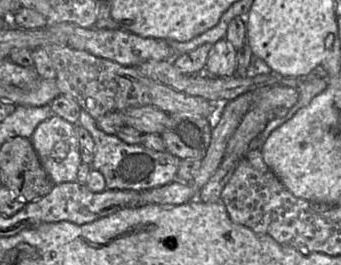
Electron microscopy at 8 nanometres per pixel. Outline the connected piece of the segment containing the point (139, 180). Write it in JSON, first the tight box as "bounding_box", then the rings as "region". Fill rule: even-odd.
{"bounding_box":[77,109,180,191],"region":[[[82,109],[77,124],[85,128],[93,139],[94,157],[91,167],[103,175],[106,189],[143,191],[176,180],[180,158],[167,151],[158,152],[140,144],[127,144],[116,135],[100,130],[95,119]]]}

